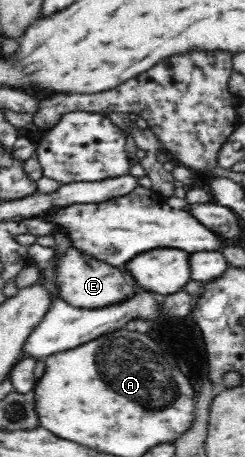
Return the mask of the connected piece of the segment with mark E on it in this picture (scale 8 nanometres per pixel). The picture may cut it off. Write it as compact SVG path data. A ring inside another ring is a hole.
M71 247L59 261L56 275L49 278L49 283L56 295L66 303L76 308L90 310L129 302L131 299L142 295L144 291L126 271L100 263L100 261Z

